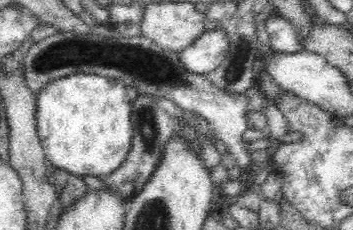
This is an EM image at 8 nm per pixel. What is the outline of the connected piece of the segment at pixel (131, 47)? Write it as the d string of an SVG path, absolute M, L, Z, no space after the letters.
M61 31L37 41L29 48L23 59L26 68L27 87L37 95L47 83L73 73L91 73L119 80L126 87L137 89L138 94L153 99L169 100L189 112L206 120L216 139L221 139L236 162L236 167L245 173L251 166L251 157L243 136L249 130L247 115L252 111L248 96L233 94L213 85L206 74L187 71L182 65L180 54L163 49L153 40L143 36L123 37L113 31L108 37L98 34Z

